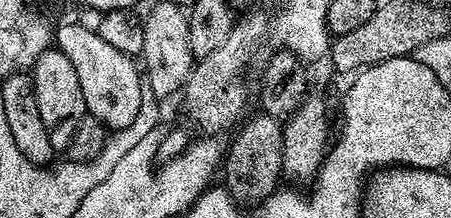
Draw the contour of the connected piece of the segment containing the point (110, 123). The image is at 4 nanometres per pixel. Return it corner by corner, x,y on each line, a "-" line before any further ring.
63,23
60,27
58,25
53,43
58,51
69,57
73,69
77,69
77,81
81,81
81,97
85,97
87,114
97,117
97,121
104,123
108,129
129,126
137,117
137,109
141,109
141,85
145,79
141,74
140,64
132,56
113,49
113,45
107,44
98,30
91,28
90,31
83,23

